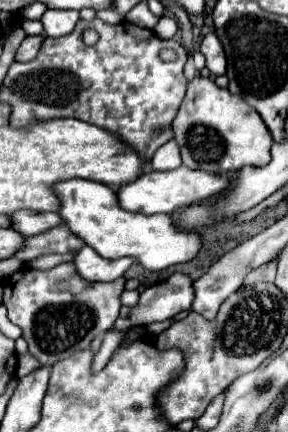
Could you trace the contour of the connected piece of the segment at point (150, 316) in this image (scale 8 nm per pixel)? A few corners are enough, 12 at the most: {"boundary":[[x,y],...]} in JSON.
{"boundary":[[175,272],[123,306],[113,324],[127,332],[167,320],[193,302],[193,280]]}

